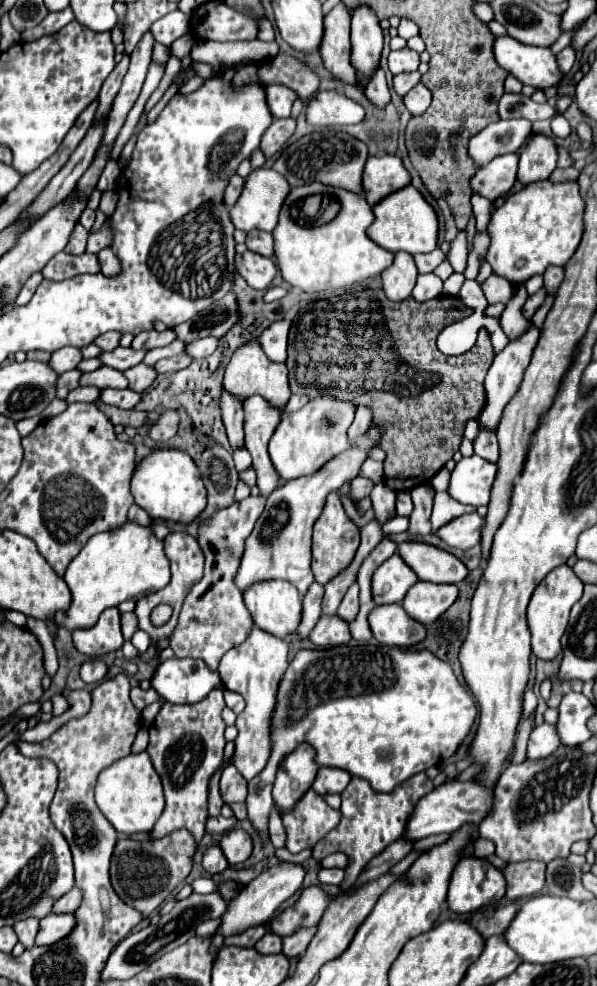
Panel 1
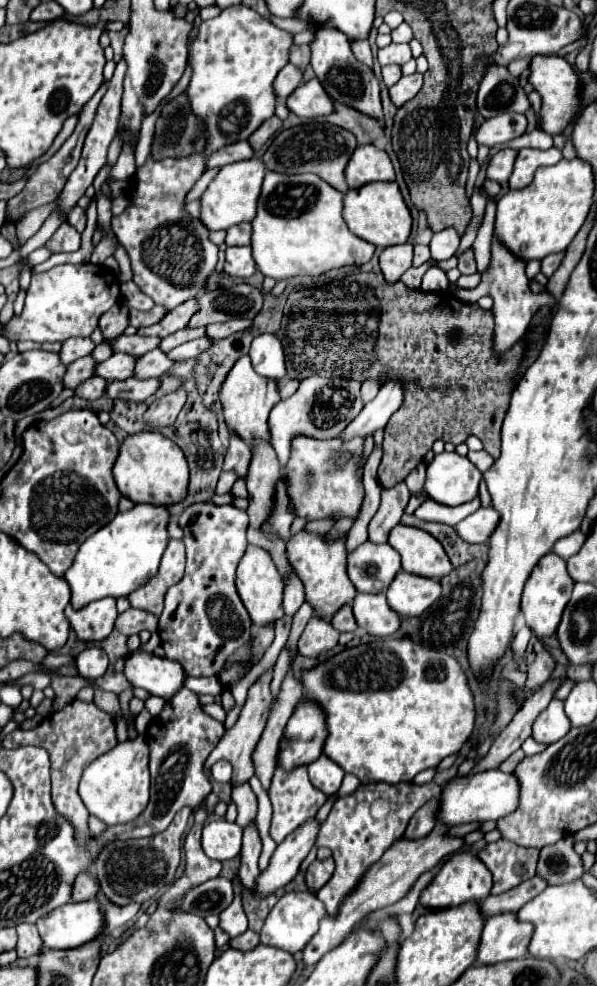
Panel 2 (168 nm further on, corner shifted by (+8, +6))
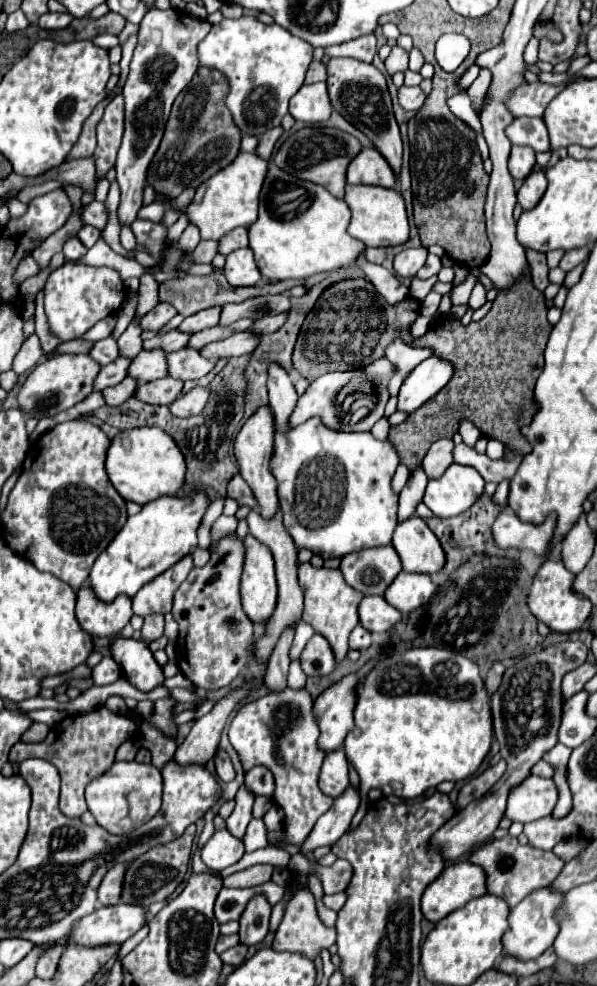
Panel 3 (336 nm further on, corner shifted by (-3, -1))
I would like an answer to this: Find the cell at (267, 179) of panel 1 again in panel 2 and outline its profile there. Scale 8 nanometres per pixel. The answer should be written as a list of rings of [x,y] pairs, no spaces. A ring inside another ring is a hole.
[[[247,159],[221,167],[219,175],[211,181],[201,197],[201,221],[207,229],[229,229],[243,221],[253,221],[257,215],[257,197],[261,195],[261,181],[265,177],[265,165],[257,159]]]

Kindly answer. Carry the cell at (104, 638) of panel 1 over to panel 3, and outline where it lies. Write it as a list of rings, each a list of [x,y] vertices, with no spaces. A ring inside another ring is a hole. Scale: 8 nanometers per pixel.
[[[82,586],[76,596],[76,618],[92,636],[116,636],[132,618],[130,596],[116,596],[112,602],[102,602],[90,586]]]

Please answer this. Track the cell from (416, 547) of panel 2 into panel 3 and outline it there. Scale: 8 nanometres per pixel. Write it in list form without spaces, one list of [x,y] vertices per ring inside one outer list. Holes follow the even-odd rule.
[[[418,516],[396,526],[392,546],[400,556],[404,572],[434,574],[444,566],[444,550],[438,538]]]

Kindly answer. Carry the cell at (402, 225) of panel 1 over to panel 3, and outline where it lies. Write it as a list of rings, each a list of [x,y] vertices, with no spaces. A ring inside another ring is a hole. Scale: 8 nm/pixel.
[[[346,186],[344,202],[348,204],[352,218],[348,224],[348,234],[366,246],[396,246],[408,240],[408,216],[400,192],[382,186]]]

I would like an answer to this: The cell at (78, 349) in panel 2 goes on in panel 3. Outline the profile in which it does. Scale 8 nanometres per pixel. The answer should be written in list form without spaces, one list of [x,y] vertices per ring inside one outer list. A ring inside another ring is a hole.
[[[104,338],[104,340],[98,340],[96,344],[94,344],[94,348],[92,348],[92,352],[90,352],[90,356],[100,364],[100,366],[106,366],[106,364],[110,364],[112,360],[116,360],[118,358],[118,344],[116,344],[116,340],[114,338]]]

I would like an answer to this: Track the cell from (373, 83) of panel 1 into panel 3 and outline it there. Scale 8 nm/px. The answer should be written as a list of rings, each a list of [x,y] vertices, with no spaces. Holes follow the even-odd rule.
[[[368,34],[368,36],[360,36],[358,40],[348,40],[340,46],[330,46],[326,48],[326,54],[332,58],[348,56],[360,62],[372,62],[372,58],[376,56],[376,36]]]

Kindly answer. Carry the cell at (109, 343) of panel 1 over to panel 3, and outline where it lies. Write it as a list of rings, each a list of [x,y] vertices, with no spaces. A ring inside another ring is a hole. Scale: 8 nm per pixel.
[[[158,304],[154,310],[150,310],[142,320],[140,320],[140,326],[144,330],[154,330],[154,332],[160,332],[172,318],[176,316],[176,308],[172,308],[172,304]]]

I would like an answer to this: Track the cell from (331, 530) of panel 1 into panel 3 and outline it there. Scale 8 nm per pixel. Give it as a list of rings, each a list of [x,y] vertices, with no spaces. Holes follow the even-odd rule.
[[[308,562],[300,564],[298,568],[298,584],[304,592],[304,612],[302,622],[310,624],[318,634],[328,638],[328,644],[336,656],[336,662],[342,662],[348,654],[348,636],[352,628],[358,624],[358,604],[362,600],[362,592],[352,590],[340,570],[326,570],[326,568],[312,568]]]

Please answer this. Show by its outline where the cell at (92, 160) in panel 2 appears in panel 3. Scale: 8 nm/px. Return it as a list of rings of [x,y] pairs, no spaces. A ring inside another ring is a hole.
[[[116,96],[104,110],[102,120],[98,122],[96,134],[98,134],[98,148],[94,152],[96,158],[96,174],[100,178],[106,176],[106,172],[116,162],[116,152],[120,148],[124,132],[124,98]]]

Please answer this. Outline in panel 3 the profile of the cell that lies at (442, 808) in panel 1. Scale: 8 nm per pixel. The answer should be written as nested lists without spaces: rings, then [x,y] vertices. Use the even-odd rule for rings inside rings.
[[[530,776],[524,784],[516,786],[508,796],[506,818],[512,822],[534,822],[538,818],[550,816],[558,802],[558,788],[552,778]]]

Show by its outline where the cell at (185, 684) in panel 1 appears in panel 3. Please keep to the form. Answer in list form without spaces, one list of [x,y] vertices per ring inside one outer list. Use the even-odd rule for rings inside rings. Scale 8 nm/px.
[[[114,638],[110,644],[112,658],[124,670],[124,678],[142,692],[162,686],[164,674],[154,660],[148,644],[134,638]]]

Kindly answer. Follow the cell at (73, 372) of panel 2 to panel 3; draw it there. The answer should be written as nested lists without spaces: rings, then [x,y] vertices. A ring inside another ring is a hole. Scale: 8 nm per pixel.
[[[120,356],[120,358],[114,360],[112,364],[102,366],[102,370],[100,370],[100,374],[98,374],[96,382],[94,382],[94,390],[104,390],[104,388],[108,388],[108,386],[120,384],[120,382],[126,378],[126,374],[128,374],[128,364],[130,364],[130,362],[132,362],[130,358]]]

